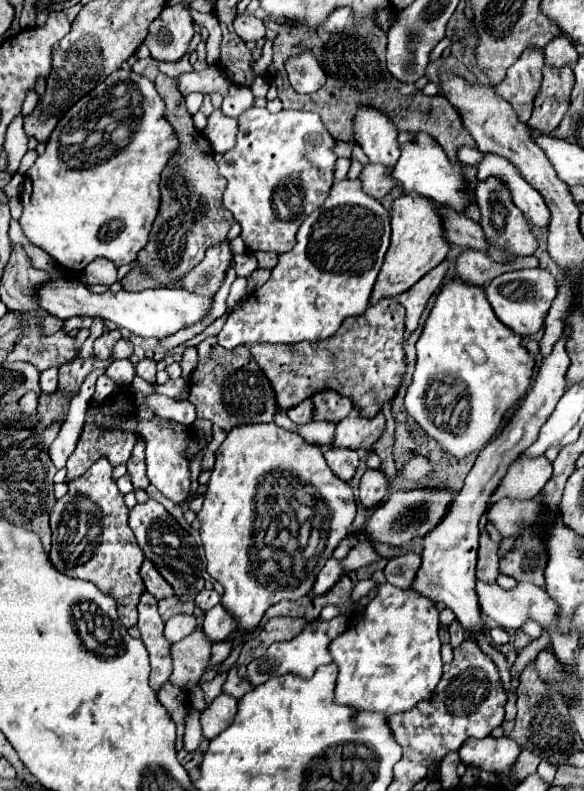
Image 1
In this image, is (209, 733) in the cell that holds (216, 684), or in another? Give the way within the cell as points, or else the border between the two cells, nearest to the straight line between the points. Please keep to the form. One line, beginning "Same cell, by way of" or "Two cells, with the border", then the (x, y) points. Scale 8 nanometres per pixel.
Two cells, with the border (205, 708), (207, 709), (207, 705), (223, 692)

